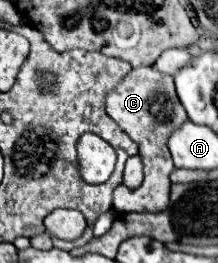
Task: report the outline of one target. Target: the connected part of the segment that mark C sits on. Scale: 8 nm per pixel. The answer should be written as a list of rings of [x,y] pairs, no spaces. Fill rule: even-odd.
[[[149,66],[133,68],[123,78],[123,82],[107,94],[107,114],[139,144],[139,154],[143,156],[145,166],[145,180],[139,188],[131,190],[123,184],[115,188],[113,208],[117,212],[163,212],[169,204],[171,194],[169,174],[175,170],[171,152],[167,148],[167,140],[171,132],[175,132],[175,128],[187,122],[187,112],[183,112],[183,106],[175,96],[173,78]],[[157,100],[163,100],[163,104],[159,104]]]

